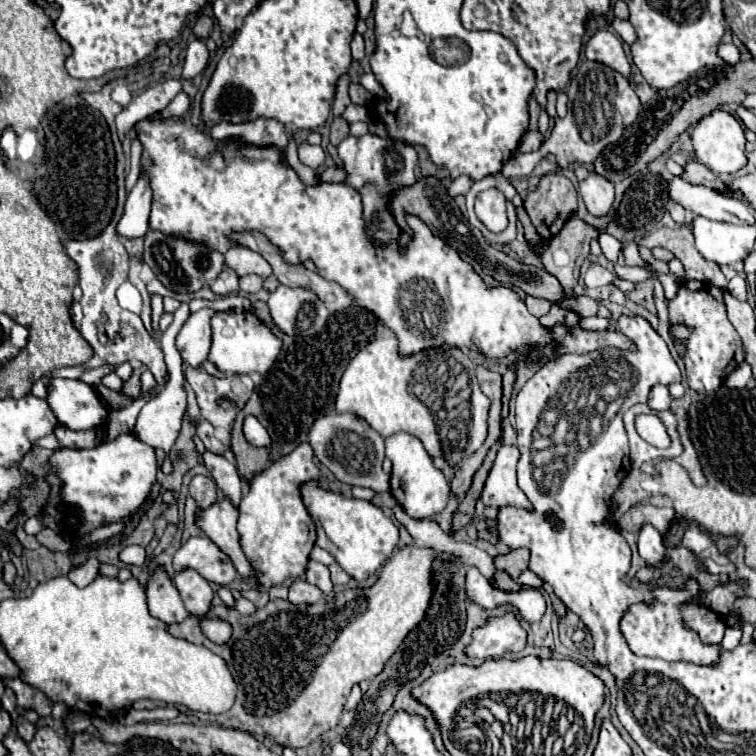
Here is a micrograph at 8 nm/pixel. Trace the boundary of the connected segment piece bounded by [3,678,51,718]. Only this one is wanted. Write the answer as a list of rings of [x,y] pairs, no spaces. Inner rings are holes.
[[[15,678],[15,680],[3,680],[5,686],[9,686],[15,696],[17,696],[17,704],[21,708],[27,708],[27,710],[35,710],[41,718],[47,718],[51,716],[51,704],[47,700],[47,696],[37,690],[37,688],[31,688],[29,684],[25,684],[23,680]]]

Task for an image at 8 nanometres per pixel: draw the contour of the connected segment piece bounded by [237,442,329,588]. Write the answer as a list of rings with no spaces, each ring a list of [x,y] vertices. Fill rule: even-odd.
[[[301,442],[287,456],[281,456],[261,474],[255,474],[239,504],[237,528],[241,534],[241,546],[251,564],[263,574],[253,580],[261,582],[265,588],[305,574],[309,552],[315,544],[315,524],[301,498],[301,484],[309,480],[315,480],[321,488],[329,490],[327,478],[313,464],[313,450],[309,442]]]

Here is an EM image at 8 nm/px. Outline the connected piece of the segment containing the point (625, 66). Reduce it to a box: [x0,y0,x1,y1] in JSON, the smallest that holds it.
[585,28,631,76]

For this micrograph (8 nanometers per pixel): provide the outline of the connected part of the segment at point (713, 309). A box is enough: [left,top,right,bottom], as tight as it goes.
[669,280,745,374]

